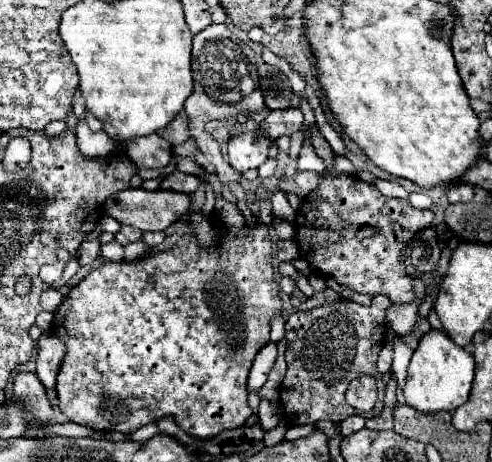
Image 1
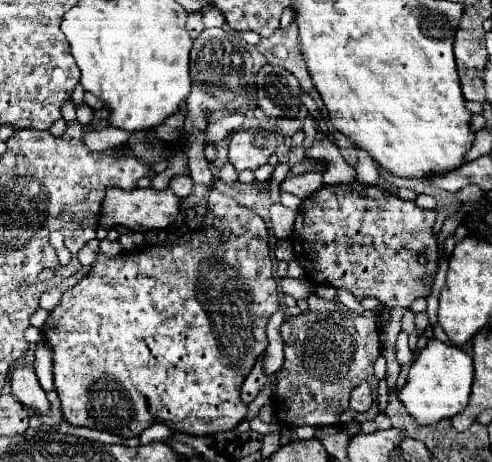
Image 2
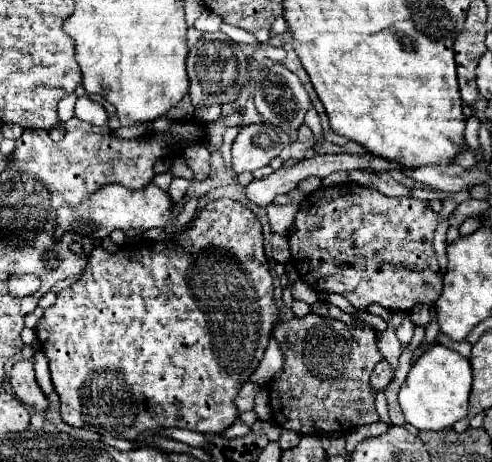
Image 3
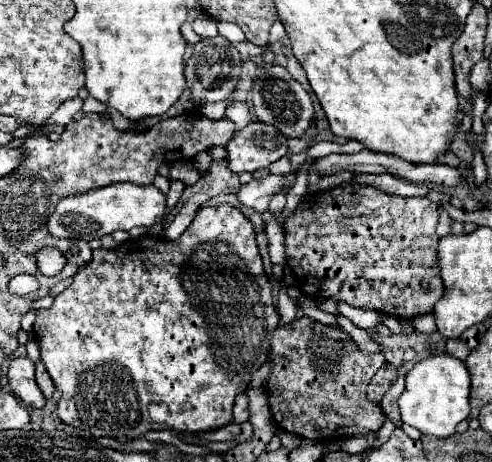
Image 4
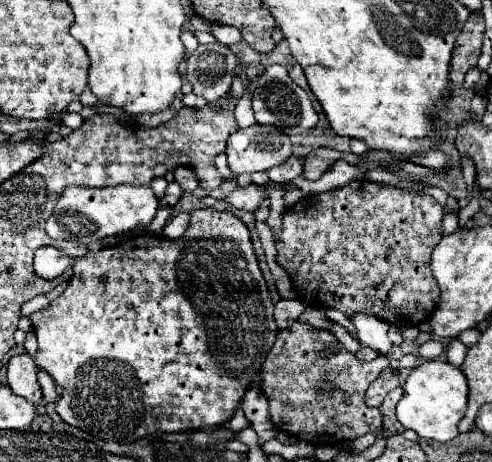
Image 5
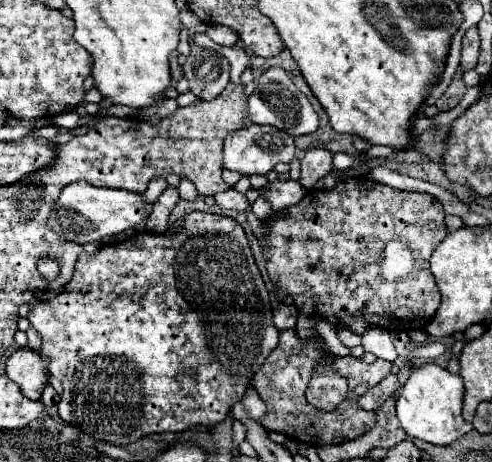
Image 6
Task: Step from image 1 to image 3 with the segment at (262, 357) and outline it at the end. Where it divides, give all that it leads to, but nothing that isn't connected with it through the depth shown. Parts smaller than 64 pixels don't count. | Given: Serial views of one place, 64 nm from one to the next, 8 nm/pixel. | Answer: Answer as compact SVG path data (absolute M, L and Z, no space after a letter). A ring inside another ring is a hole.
M252 382L244 384L244 388L238 392L238 396L234 400L234 404L238 408L238 414L244 414L244 412L252 410L252 406L254 406L254 394L256 392L258 392L258 386L256 384L252 384Z

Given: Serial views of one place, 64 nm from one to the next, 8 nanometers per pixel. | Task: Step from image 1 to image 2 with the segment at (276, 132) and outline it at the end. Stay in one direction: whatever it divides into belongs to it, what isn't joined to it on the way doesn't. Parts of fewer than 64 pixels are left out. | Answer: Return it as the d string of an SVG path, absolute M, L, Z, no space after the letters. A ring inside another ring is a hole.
M276 120L276 124L278 124L278 134L294 136L302 126L302 120Z

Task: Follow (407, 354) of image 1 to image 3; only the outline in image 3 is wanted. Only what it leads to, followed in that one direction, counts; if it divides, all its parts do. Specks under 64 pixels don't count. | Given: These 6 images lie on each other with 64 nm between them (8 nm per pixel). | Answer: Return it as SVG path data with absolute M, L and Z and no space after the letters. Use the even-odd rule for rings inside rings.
M406 316L406 318L404 318L404 322L398 326L396 336L400 338L400 342L402 342L402 344L408 344L408 342L412 340L412 336L414 336L414 324L412 324L410 316Z

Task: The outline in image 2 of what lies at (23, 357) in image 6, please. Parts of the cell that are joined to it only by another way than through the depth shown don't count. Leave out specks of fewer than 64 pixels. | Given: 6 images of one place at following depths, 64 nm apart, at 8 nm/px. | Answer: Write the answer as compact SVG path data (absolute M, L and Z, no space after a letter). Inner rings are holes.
M18 366L12 372L10 386L12 386L14 396L26 408L30 408L34 414L48 414L50 412L50 404L48 404L46 392L40 388L32 366Z

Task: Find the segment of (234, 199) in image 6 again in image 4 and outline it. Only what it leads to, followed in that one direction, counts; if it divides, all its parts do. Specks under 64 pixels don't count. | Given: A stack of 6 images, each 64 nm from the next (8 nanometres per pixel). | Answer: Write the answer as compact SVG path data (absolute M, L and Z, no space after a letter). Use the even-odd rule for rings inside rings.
M268 174L266 178L260 178L260 180L250 180L248 184L240 186L240 190L236 192L236 198L248 206L248 208L254 208L258 212L264 212L268 208L268 202L270 198L286 184L286 182L294 182L296 180L296 174L288 174L288 176L274 176L274 174Z

